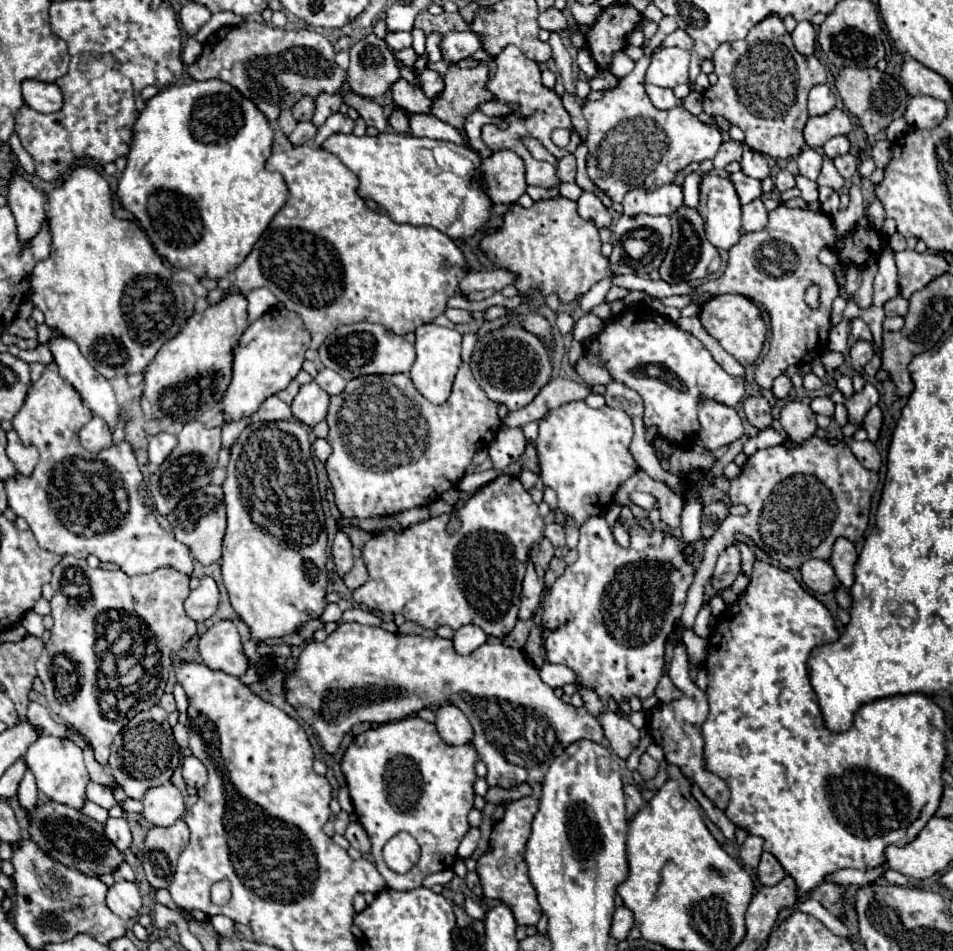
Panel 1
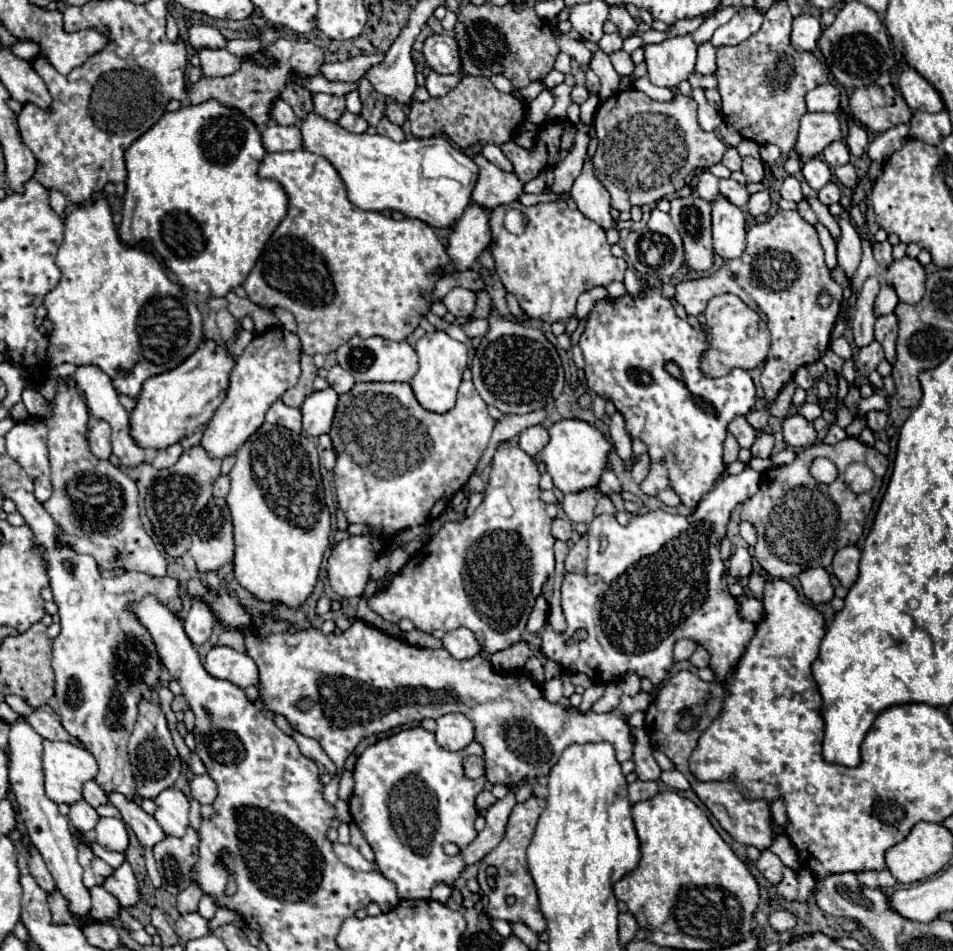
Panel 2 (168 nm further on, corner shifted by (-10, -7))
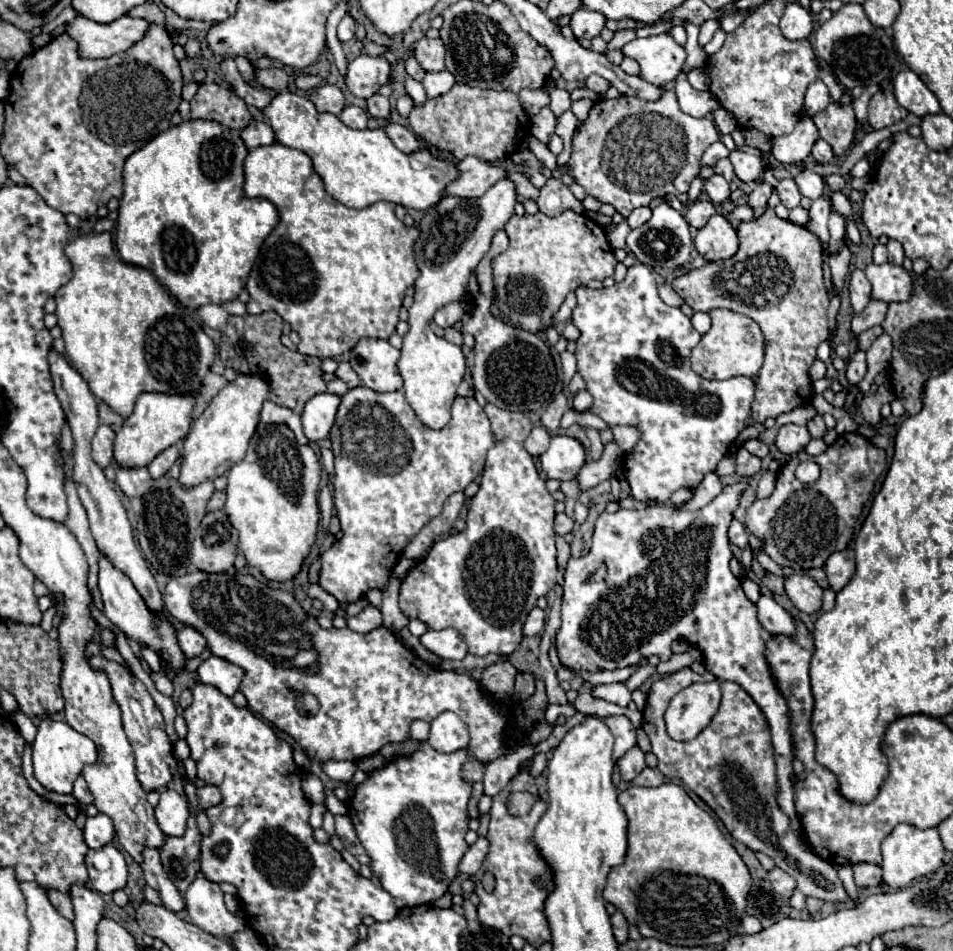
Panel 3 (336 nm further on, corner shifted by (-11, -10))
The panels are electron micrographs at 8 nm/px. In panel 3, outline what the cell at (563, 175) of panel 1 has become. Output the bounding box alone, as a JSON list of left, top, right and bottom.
[536,178,584,216]

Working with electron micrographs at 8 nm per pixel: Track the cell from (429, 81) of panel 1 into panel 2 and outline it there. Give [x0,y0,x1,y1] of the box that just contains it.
[425,73,461,97]

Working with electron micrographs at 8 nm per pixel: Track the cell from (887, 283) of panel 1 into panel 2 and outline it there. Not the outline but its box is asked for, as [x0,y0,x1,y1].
[875,283,899,315]

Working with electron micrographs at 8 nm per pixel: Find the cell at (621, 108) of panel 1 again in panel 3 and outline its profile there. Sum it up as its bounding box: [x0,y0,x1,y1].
[568,90,718,218]

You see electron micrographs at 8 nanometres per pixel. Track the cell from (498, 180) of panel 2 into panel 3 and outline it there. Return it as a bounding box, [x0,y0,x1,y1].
[446,156,506,198]

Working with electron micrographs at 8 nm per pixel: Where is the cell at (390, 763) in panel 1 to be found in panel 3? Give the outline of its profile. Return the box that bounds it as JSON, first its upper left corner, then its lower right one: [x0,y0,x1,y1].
[348,742,472,908]

